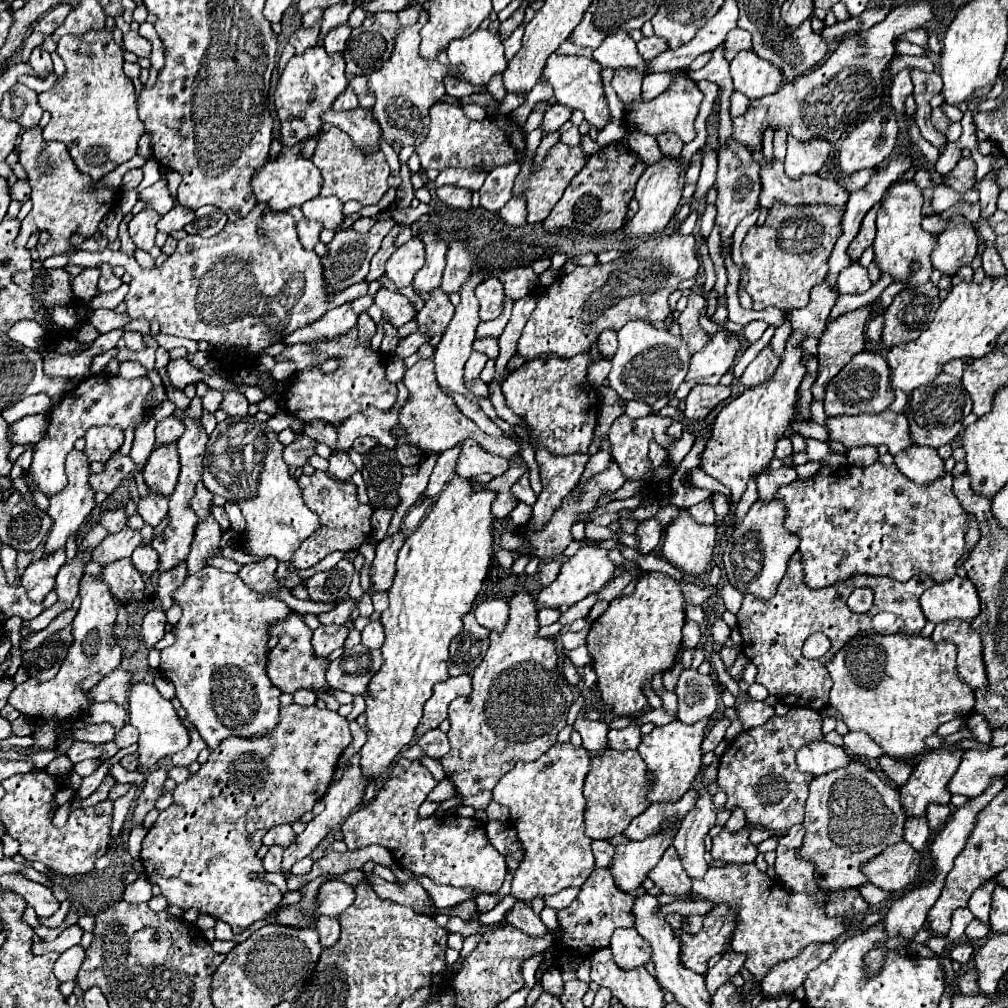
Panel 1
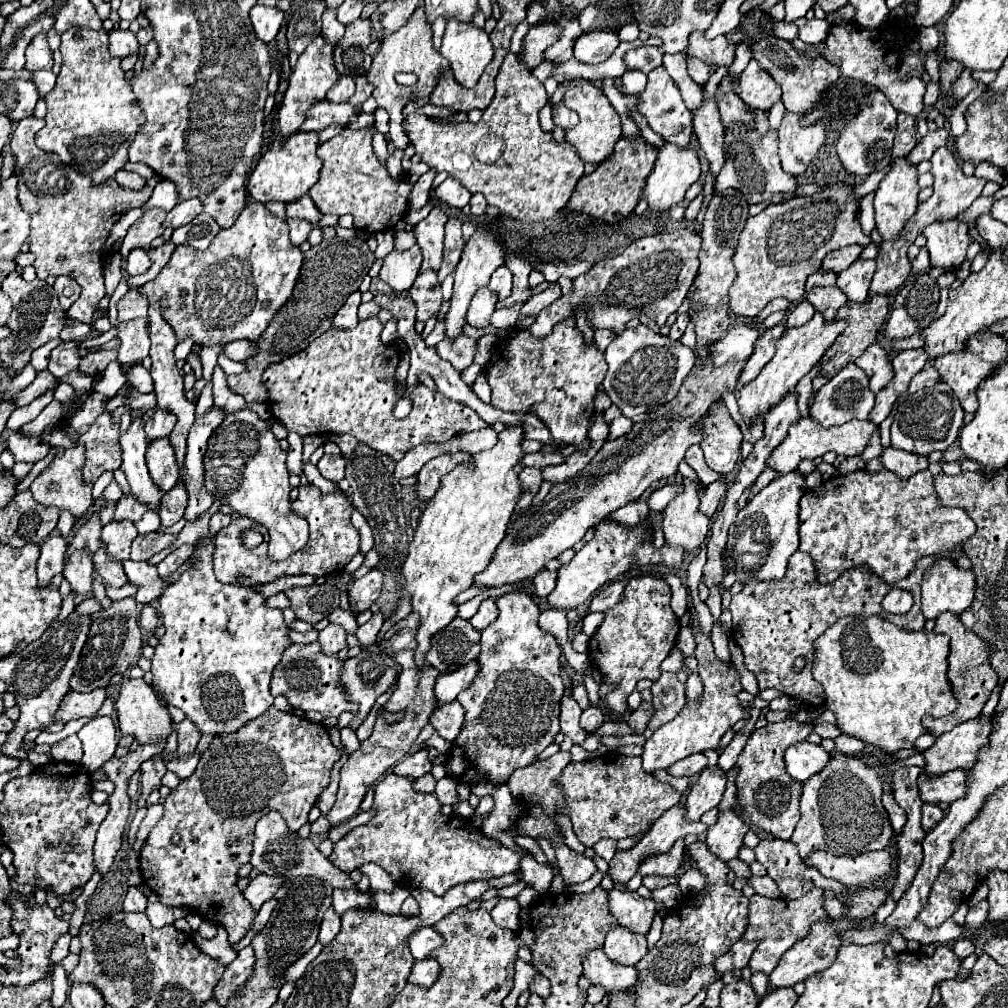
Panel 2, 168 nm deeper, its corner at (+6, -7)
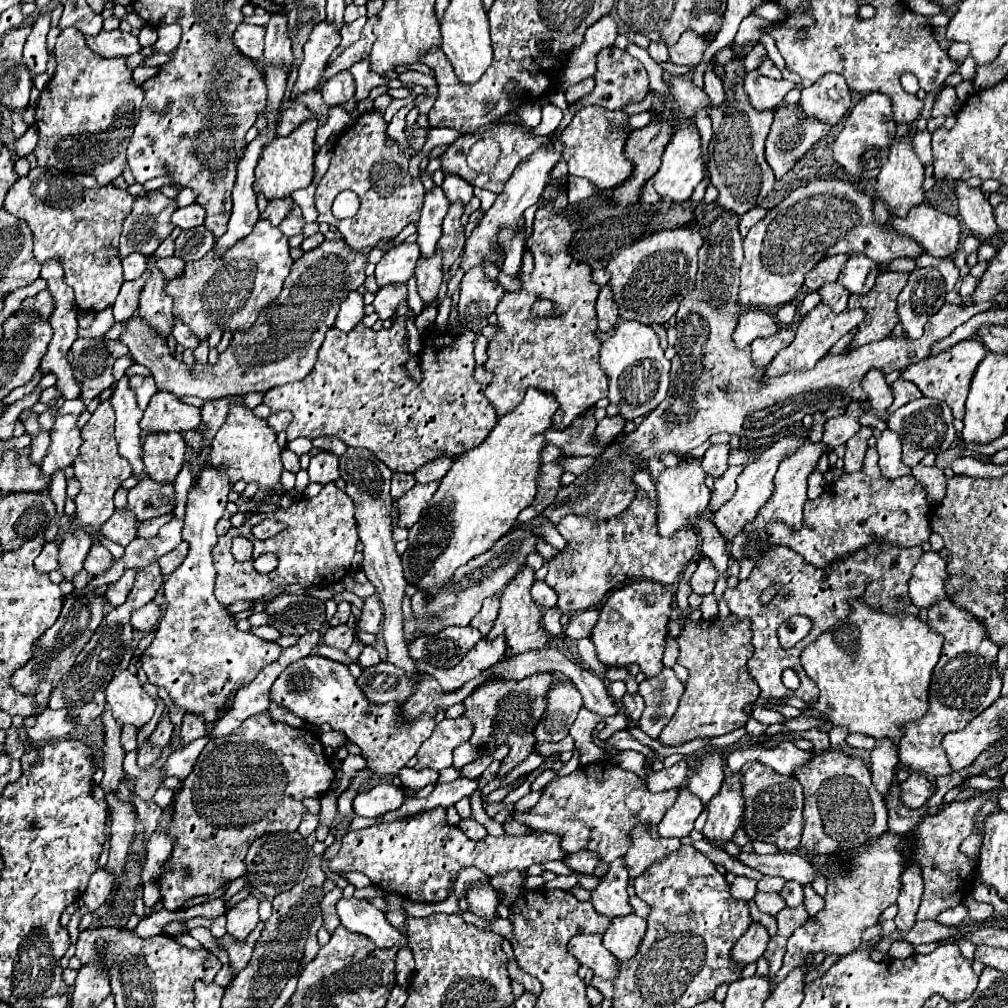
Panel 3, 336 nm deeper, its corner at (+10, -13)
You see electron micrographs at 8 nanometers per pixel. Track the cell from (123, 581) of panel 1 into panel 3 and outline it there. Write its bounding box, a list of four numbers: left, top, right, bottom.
[85,542,113,576]

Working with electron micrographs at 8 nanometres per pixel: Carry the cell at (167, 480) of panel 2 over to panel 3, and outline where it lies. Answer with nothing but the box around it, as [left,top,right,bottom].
[143,434,185,482]

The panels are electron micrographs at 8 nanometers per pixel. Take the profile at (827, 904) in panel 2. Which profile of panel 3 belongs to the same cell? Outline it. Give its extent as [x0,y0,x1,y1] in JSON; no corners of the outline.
[805,884,825,916]

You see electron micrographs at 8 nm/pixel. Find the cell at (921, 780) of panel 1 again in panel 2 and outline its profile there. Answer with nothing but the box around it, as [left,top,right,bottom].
[923,716,991,776]

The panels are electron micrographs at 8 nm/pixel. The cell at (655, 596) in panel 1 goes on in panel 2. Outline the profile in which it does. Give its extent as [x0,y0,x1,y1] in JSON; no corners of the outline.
[589,574,679,716]

